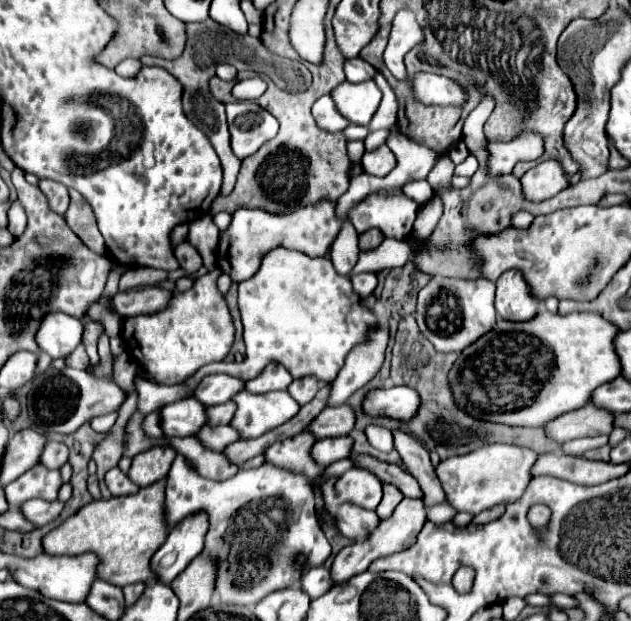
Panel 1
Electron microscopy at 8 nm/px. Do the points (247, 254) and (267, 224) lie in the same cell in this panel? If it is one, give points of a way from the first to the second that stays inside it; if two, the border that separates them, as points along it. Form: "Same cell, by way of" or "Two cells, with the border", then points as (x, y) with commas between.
Same cell, by way of (255, 237)

